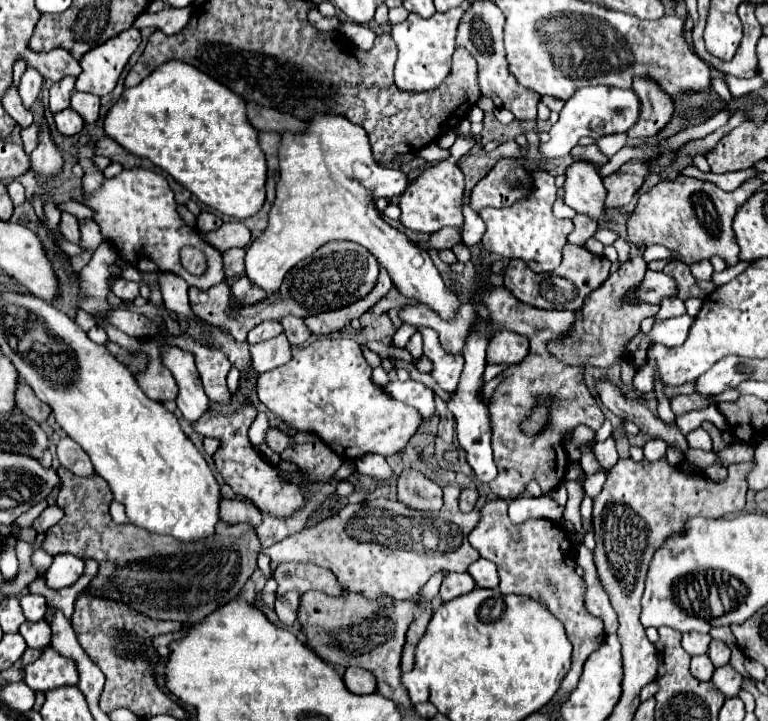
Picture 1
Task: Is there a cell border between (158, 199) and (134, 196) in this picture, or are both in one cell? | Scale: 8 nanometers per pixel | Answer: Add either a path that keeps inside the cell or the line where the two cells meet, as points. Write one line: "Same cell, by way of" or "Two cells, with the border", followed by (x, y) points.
Same cell, by way of (146, 202)

